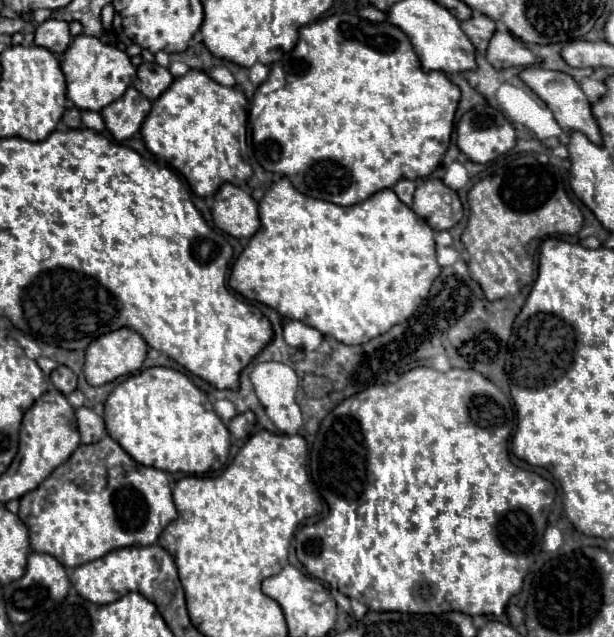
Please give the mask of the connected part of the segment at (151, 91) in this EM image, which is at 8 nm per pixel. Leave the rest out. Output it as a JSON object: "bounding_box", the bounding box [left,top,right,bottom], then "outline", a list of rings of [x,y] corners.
{"bounding_box":[132,62,174,100],"outline":[[[142,62],[136,70],[132,86],[138,88],[138,92],[142,92],[146,98],[156,100],[172,84],[172,80],[174,76],[170,74],[168,68],[156,62]]]}

